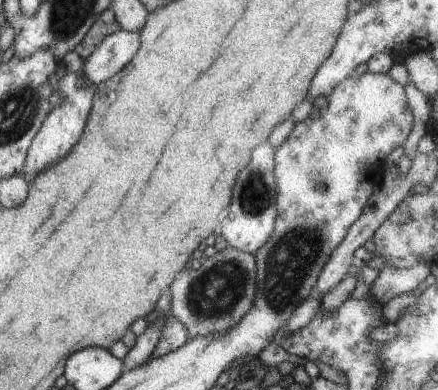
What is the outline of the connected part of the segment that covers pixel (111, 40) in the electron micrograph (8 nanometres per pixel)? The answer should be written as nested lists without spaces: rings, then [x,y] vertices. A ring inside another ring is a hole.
[[[117,30],[115,33],[108,35],[94,49],[94,52],[85,59],[83,67],[83,76],[91,84],[100,84],[108,80],[112,74],[116,74],[124,64],[132,60],[132,56],[138,50],[138,34],[134,31]]]

